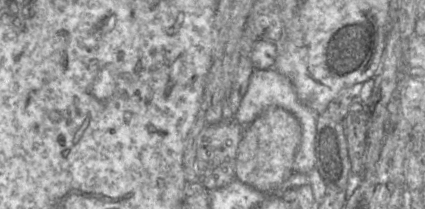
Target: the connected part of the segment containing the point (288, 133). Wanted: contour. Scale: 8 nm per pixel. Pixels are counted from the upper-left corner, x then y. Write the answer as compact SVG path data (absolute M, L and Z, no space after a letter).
M279 106L267 108L245 128L237 151L235 178L262 193L272 192L295 173L293 167L297 165L295 155L299 150L301 137L302 128L294 114Z

